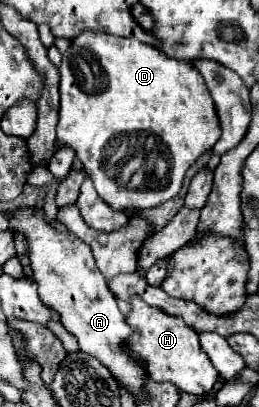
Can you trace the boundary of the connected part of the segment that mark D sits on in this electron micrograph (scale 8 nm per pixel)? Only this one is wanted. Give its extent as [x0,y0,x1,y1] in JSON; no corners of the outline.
[58,30,220,212]

